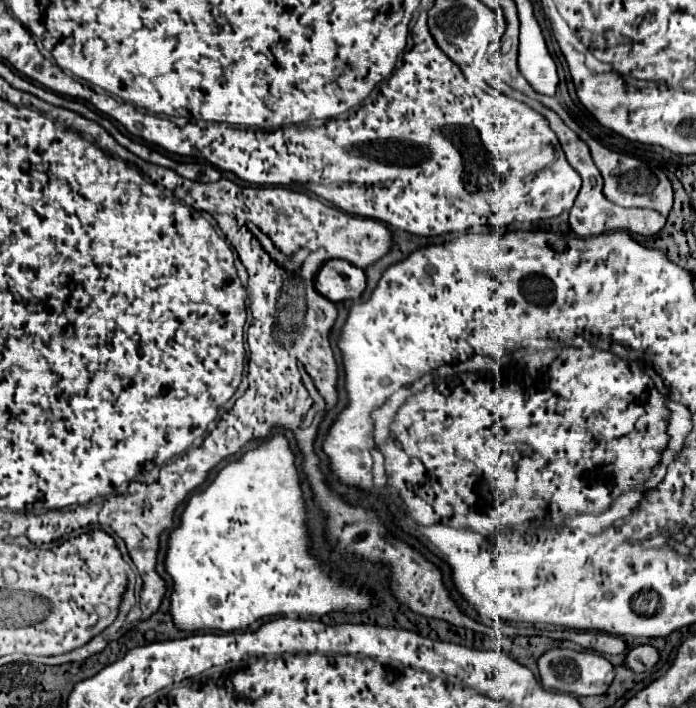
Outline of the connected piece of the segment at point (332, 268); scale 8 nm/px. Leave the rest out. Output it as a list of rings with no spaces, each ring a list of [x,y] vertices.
[[[330,259],[318,271],[314,285],[332,303],[358,301],[366,289],[366,275],[348,261]]]

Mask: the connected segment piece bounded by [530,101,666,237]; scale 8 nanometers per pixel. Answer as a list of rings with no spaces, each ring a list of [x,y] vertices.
[[[532,101],[530,105],[550,121],[550,127],[558,135],[568,163],[580,173],[580,177],[584,181],[582,189],[580,189],[580,193],[578,193],[578,197],[576,197],[576,201],[570,209],[570,227],[578,237],[590,237],[590,235],[600,235],[600,233],[608,233],[608,231],[630,231],[630,233],[640,233],[644,237],[650,237],[650,235],[656,235],[666,225],[666,217],[662,217],[656,211],[650,211],[650,209],[624,209],[624,207],[618,207],[618,205],[610,203],[602,193],[602,175],[600,175],[600,171],[596,169],[596,165],[590,157],[588,145],[570,127],[566,127],[564,121],[554,111],[550,111],[548,107],[544,107],[536,101]]]

